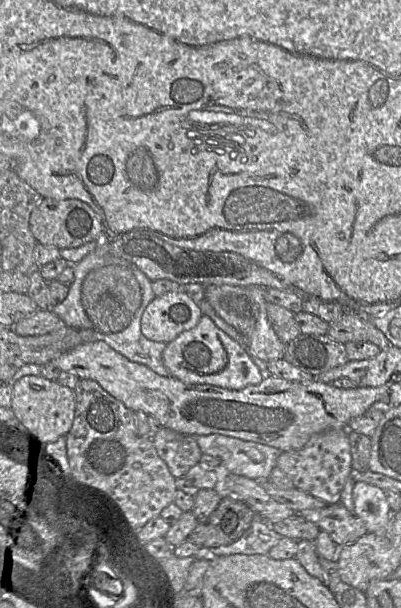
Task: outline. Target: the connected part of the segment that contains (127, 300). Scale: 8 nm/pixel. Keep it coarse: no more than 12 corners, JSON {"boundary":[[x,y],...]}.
{"boundary":[[130,264],[91,271],[81,303],[93,328],[120,332],[142,291]]}

